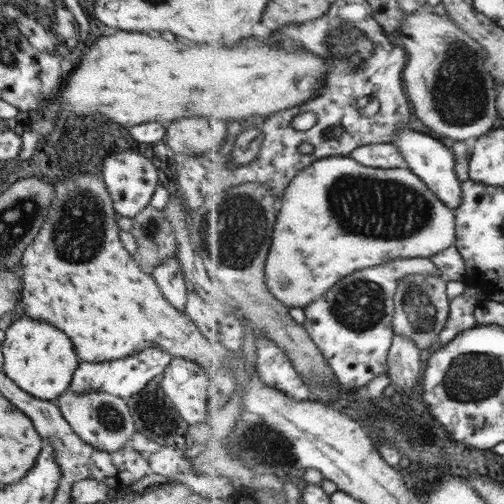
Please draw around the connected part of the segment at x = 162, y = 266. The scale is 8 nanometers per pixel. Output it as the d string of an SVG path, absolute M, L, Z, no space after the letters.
M175 257L165 258L163 261L152 270L150 276L154 279L155 285L161 290L161 294L165 296L165 300L173 308L183 312L183 306L185 306L187 298L187 285L182 278L180 265Z

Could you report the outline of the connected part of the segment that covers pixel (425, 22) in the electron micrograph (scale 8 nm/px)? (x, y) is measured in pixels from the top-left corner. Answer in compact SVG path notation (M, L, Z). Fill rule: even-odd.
M427 7L409 14L398 34L405 39L405 51L408 52L408 66L405 67L404 74L405 88L413 103L414 114L430 130L437 133L442 140L451 142L479 139L496 129L495 122L500 118L497 113L496 80L485 68L489 54L483 44L479 44L473 36L455 24L447 14L439 16Z

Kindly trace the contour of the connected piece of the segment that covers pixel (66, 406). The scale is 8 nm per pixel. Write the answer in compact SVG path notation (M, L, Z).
M65 390L57 396L54 402L70 429L91 448L103 452L118 451L124 448L135 432L129 410L125 406L125 400L117 398L117 396L105 394L105 392L93 392L93 390L87 394L83 394L83 392L75 394L75 392Z

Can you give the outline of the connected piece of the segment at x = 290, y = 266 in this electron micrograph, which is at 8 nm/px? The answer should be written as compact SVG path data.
M332 156L313 162L313 164L299 172L289 183L289 186L285 188L285 194L279 201L282 205L280 206L276 223L272 248L266 260L266 284L273 294L290 308L305 308L309 306L313 300L327 295L331 288L336 287L347 276L353 275L355 272L363 270L363 268L377 267L381 264L387 264L393 259L412 259L417 257L429 259L436 256L439 252L452 248L458 240L456 236L456 213L449 208L449 205L445 205L436 192L433 192L428 187L428 184L421 180L421 177L417 176L417 173L414 173L411 168L369 168L369 166L363 166L352 156Z

